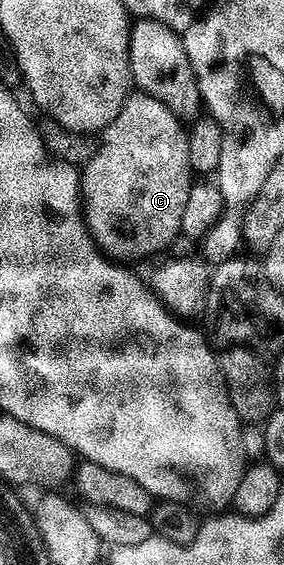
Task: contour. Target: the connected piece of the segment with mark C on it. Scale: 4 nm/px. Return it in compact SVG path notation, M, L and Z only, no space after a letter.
M132 92L117 119L101 131L93 159L81 169L81 212L91 238L108 258L119 263L138 263L145 257L162 254L181 232L181 215L185 215L185 203L192 184L189 139L184 122L173 115L165 103L147 93Z

